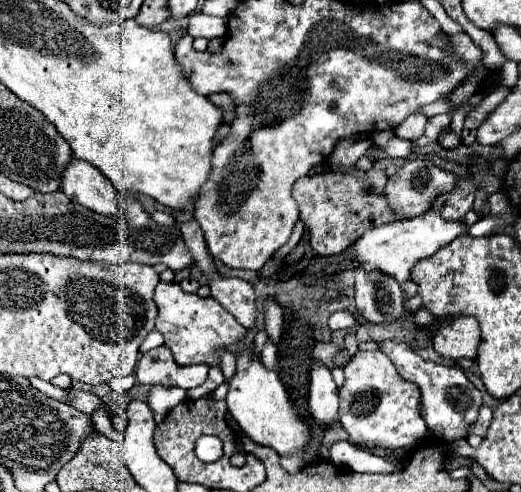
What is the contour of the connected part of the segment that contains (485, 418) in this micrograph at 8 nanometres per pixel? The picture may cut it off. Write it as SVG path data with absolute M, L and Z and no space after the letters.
M483 405L481 413L479 413L479 419L477 419L477 425L473 425L471 433L477 433L477 435L485 437L487 429L489 429L489 423L491 423L491 417L493 417L493 409L489 409L489 407Z

